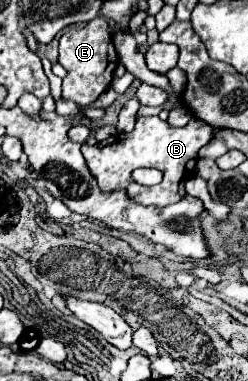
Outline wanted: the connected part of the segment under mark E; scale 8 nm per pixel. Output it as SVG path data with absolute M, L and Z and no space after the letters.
M97 17L87 23L82 29L69 29L67 33L63 33L61 41L59 41L59 63L67 69L67 77L63 79L63 97L71 99L79 105L91 105L93 101L97 101L97 97L101 93L107 91L107 59L115 59L113 51L107 51L107 45L113 45L111 34L109 33L109 24L104 17Z

